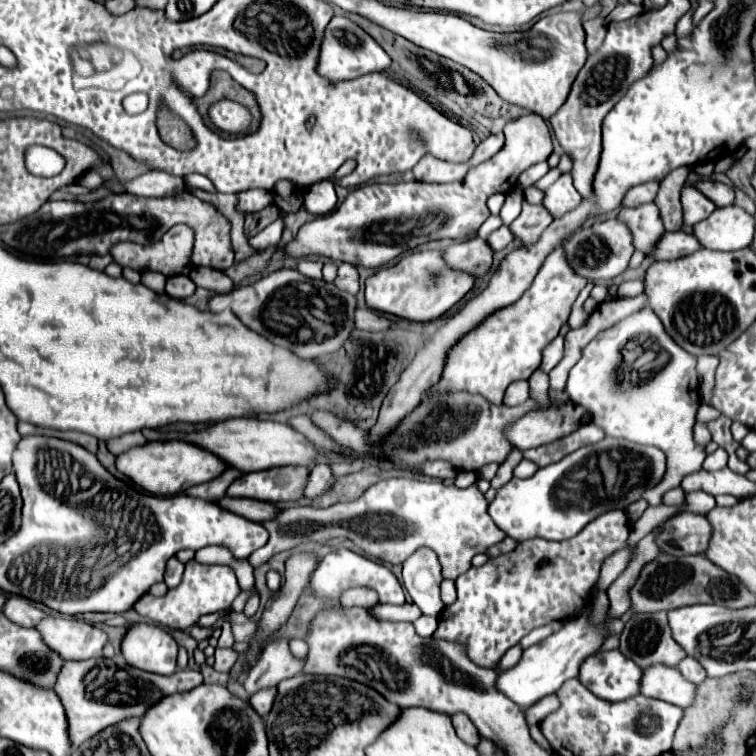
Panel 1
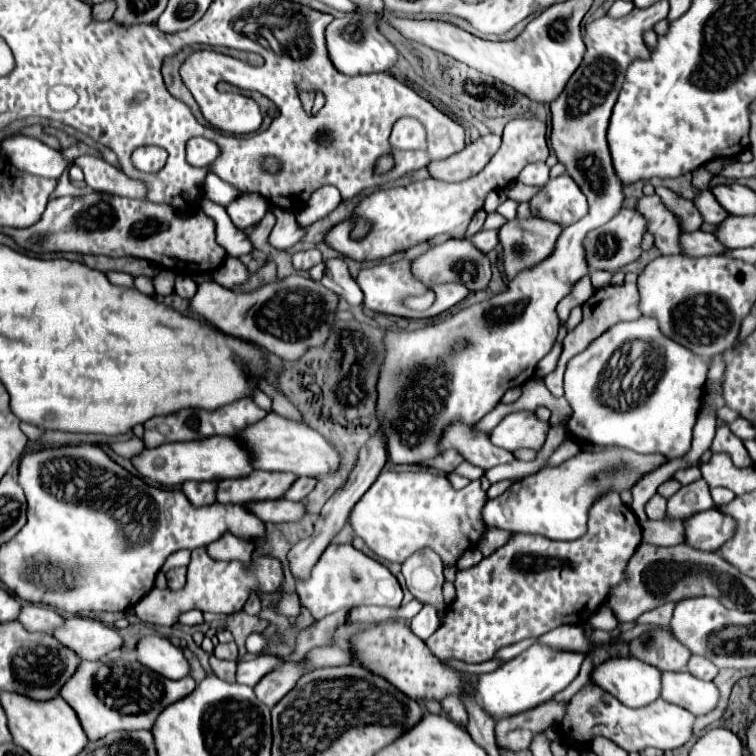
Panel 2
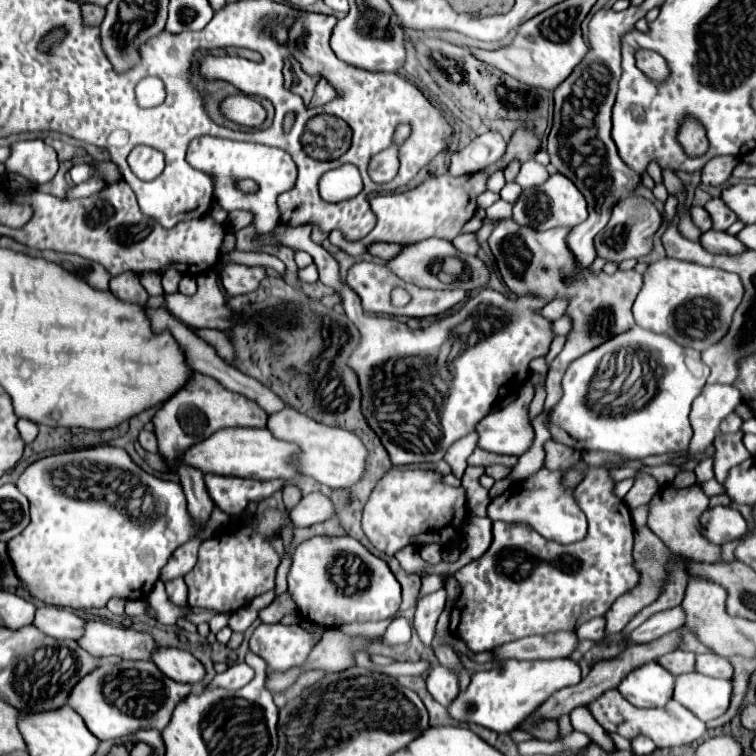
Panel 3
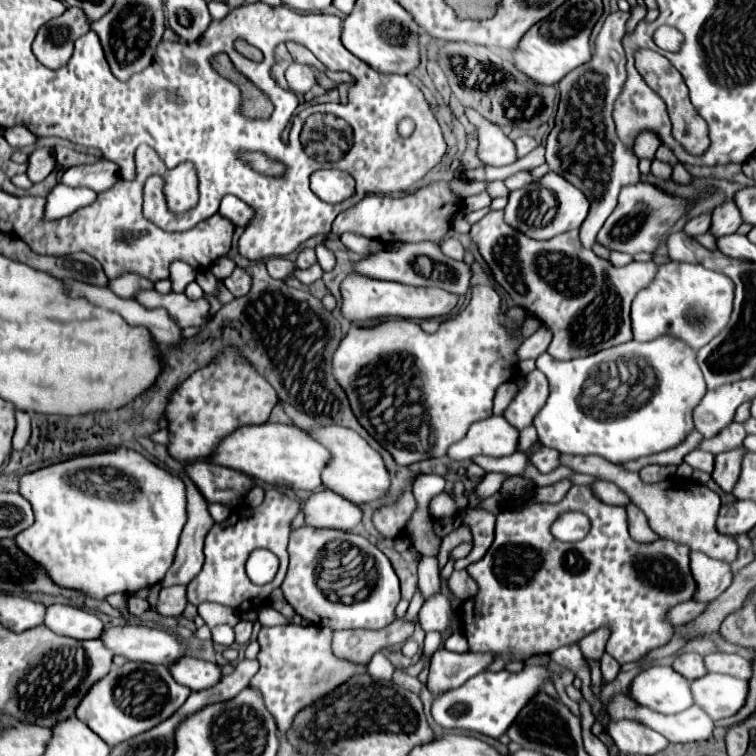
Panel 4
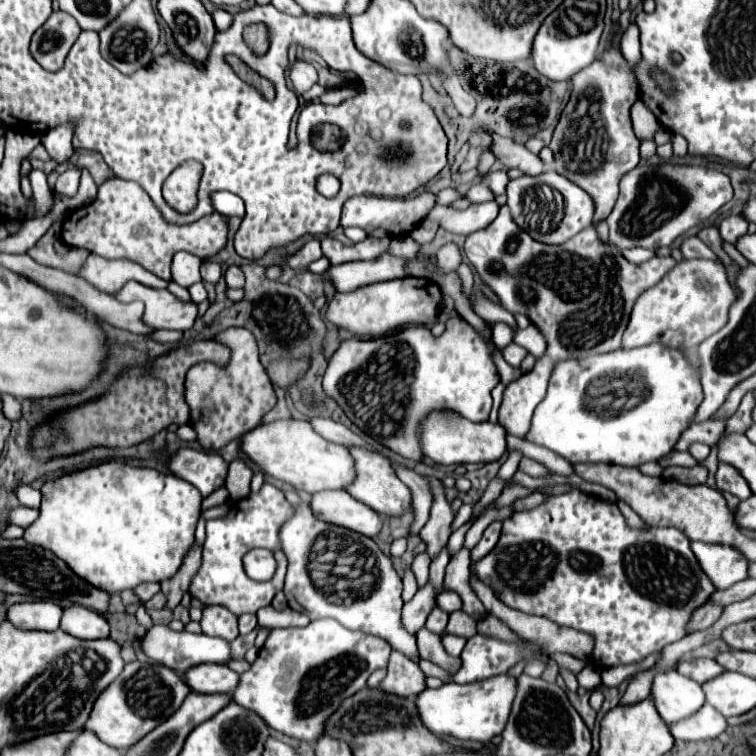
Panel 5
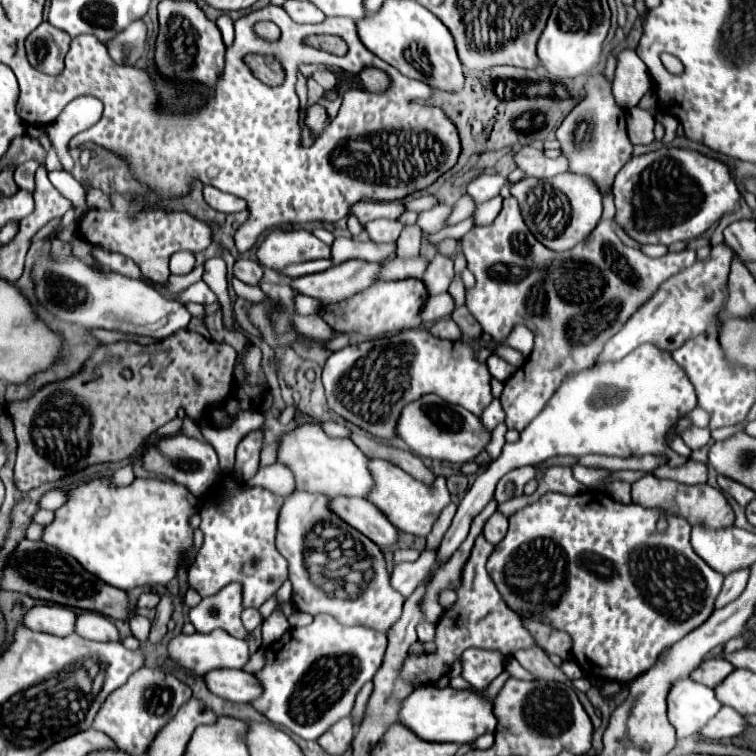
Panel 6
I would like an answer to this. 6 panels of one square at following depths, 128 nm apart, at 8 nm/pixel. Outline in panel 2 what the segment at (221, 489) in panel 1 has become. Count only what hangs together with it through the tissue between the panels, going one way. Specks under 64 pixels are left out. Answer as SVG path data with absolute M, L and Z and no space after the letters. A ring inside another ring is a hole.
M188 480L182 484L182 490L194 506L208 506L216 502L216 482Z

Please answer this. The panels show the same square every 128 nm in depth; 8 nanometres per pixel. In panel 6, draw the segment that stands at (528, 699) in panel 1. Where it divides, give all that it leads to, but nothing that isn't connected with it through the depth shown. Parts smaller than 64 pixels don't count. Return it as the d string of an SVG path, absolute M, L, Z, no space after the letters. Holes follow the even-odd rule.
M420 686L408 698L402 700L398 710L398 724L414 732L428 742L456 742L466 744L486 732L494 732L496 718L492 714L492 702L482 700L478 690L456 690L438 686Z

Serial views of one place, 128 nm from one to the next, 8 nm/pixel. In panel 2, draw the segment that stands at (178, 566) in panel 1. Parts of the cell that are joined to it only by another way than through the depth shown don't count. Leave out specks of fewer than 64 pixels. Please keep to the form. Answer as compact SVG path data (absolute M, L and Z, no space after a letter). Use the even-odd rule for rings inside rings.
M174 568L166 572L166 580L168 580L168 590L182 590L186 584L186 568Z

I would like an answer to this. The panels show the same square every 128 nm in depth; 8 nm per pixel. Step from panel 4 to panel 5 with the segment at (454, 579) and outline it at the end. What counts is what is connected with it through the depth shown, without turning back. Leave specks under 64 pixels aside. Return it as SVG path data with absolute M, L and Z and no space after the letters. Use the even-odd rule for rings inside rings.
M470 578L470 584L472 584L472 590L478 594L478 598L480 598L482 604L484 604L484 608L486 608L490 614L494 614L494 616L498 616L502 622L506 622L506 624L508 624L516 634L520 634L524 640L536 644L542 654L550 656L550 654L556 654L556 652L566 652L566 654L570 654L570 656L576 656L576 658L582 658L582 660L584 660L584 658L588 656L588 652L592 650L592 636L584 636L582 632L576 632L576 630L572 630L572 628L558 626L558 624L554 624L554 622L550 622L550 620L546 620L546 618L540 618L540 616L530 616L530 614L512 610L512 608L508 608L506 604L502 604L502 600L494 594L494 590L492 590L490 586L482 584L480 580L472 580L472 578Z

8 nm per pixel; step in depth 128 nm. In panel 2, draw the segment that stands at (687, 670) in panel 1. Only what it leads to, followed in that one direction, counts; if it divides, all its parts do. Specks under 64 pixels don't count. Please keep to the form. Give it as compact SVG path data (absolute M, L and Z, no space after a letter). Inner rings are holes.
M692 656L688 662L688 672L702 680L714 680L718 676L718 668L704 656Z

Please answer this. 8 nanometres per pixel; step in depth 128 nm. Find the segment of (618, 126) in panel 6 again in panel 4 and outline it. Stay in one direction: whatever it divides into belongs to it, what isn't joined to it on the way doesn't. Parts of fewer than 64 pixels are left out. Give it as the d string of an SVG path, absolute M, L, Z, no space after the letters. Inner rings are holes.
M610 14L596 38L596 50L588 64L574 68L560 80L560 106L556 126L546 140L546 162L550 170L564 176L572 186L584 192L590 200L590 214L580 228L580 240L592 248L598 230L616 206L622 184L640 180L638 156L618 138L612 118L614 102L626 84L626 56L620 52L620 40L626 32L628 14Z

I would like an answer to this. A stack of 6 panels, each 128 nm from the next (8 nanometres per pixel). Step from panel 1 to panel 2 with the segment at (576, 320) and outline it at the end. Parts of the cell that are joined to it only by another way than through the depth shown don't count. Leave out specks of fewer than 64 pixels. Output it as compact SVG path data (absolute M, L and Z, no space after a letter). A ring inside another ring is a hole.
M597 270L590 275L590 280L595 289L602 288L610 283L612 274L608 271Z

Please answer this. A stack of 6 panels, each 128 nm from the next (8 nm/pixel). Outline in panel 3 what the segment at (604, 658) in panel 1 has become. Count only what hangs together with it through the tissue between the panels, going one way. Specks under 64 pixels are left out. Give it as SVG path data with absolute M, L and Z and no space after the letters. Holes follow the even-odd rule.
M656 662L644 664L644 668L638 668L632 676L626 676L618 690L638 708L662 708L674 696L674 682L676 676L666 672L666 668Z

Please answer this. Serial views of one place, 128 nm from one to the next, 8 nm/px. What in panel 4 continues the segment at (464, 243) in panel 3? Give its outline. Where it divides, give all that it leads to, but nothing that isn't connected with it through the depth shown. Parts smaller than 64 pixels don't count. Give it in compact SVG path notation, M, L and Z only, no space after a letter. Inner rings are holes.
M446 238L442 244L440 244L442 252L448 256L448 258L454 258L454 260L462 260L464 258L464 248L458 240L454 238Z

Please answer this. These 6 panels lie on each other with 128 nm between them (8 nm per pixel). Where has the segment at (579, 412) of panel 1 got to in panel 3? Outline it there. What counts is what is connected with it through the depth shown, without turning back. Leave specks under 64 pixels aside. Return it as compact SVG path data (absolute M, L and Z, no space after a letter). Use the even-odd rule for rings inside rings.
M528 380L522 388L522 394L492 414L488 414L476 426L478 448L494 454L514 454L520 456L528 450L534 438L534 430L528 422L528 406L534 398L534 386Z

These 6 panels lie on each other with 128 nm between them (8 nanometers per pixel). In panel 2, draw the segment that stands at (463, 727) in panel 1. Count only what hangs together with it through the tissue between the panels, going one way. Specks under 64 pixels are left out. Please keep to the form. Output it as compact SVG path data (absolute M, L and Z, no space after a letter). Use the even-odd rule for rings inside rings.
M446 696L440 704L442 704L442 708L444 708L454 720L458 720L458 722L466 722L466 720L468 720L466 710L464 710L464 704L460 702L458 696Z

